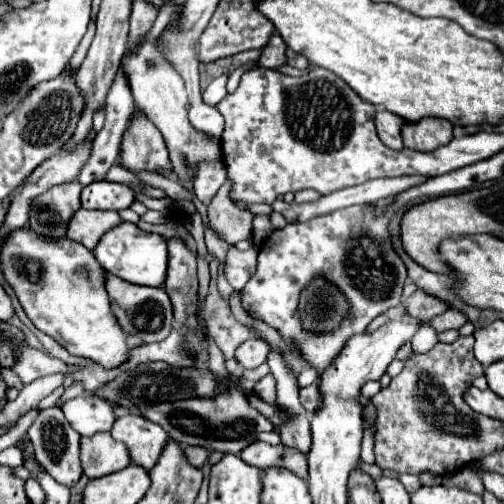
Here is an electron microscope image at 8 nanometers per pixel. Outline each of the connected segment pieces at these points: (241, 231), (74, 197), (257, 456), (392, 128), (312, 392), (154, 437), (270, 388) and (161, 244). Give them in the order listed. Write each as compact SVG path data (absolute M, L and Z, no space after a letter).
M226 179L209 203L209 223L229 245L235 245L251 237L253 215L231 203L230 191L231 182Z
M77 181L55 185L31 205L29 225L35 233L51 239L61 239L77 209L81 209L81 185Z
M253 441L251 445L247 445L247 449L243 449L241 459L247 465L253 465L257 469L271 469L271 467L289 469L291 473L295 473L297 477L307 481L307 457L305 457L305 453L299 453L299 449L291 449L283 443L269 445L263 441Z
M377 111L375 115L375 127L377 127L377 135L379 139L391 147L391 149L403 149L403 141L401 141L401 125L403 125L403 117L389 113L389 111Z
M309 385L309 387L303 387L301 389L301 405L305 407L305 411L311 415L315 409L321 407L321 397L319 397L319 391L317 391L317 385Z
M141 415L119 417L111 429L111 435L113 439L123 441L131 453L131 461L145 469L151 469L157 463L169 441L167 433L159 425L143 419Z
M265 375L259 383L253 385L253 393L257 393L269 405L275 405L275 379L271 375Z
M121 223L115 229L107 231L99 241L97 249L93 251L97 261L107 269L111 275L117 275L135 285L147 287L163 287L165 273L167 273L167 241L157 233L145 233L133 223Z

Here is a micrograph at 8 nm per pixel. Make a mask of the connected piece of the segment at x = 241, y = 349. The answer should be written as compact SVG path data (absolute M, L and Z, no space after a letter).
M251 337L251 339L247 339L243 345L237 347L235 359L237 359L237 363L239 363L241 367L245 367L245 369L255 369L255 367L259 367L261 363L265 363L267 351L269 351L267 347L269 347L269 345L267 345L265 341L257 341L255 337Z

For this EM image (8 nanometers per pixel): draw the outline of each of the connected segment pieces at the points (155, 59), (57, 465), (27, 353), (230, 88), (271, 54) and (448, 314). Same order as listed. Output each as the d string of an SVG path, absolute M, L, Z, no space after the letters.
M171 5L161 9L161 13L155 19L155 25L151 27L151 33L147 33L143 41L139 41L135 51L123 55L121 67L123 67L123 75L127 77L127 83L131 85L131 95L135 99L137 111L145 113L145 117L151 119L163 135L175 175L183 181L191 181L195 175L195 165L205 159L219 159L221 147L219 147L219 141L211 141L201 131L191 127L187 119L187 91L185 91L183 79L179 77L175 67L163 57L159 37L163 27L171 19L171 13L173 13Z
M59 407L41 409L33 425L29 427L29 439L35 449L35 459L45 467L45 471L59 483L73 487L81 477L81 461L79 461L79 433L71 429L71 425L65 421L63 411Z
M13 345L13 367L11 371L19 377L19 381L23 385L31 383L33 379L39 379L43 375L51 375L51 373L65 373L69 375L75 367L67 367L65 363L61 363L59 359L55 357L49 357L45 355L43 351L39 349L33 349L29 345Z
M249 63L249 65L243 65L243 67L239 67L239 69L235 69L231 75L229 75L229 83L227 83L227 93L233 93L235 89L237 89L237 85L239 85L239 77L241 77L241 73L245 73L247 69L251 69L255 63Z
M273 33L271 35L271 39L269 39L269 43L261 49L261 57L259 57L259 67L267 67L267 69L277 69L279 65L283 65L283 63L287 63L285 61L285 45L283 45L283 39L277 35L277 33Z
M447 309L445 313L433 317L431 321L425 321L425 323L429 323L437 333L441 333L441 331L447 331L447 329L459 329L465 321L467 321L467 319L465 319L459 311Z

